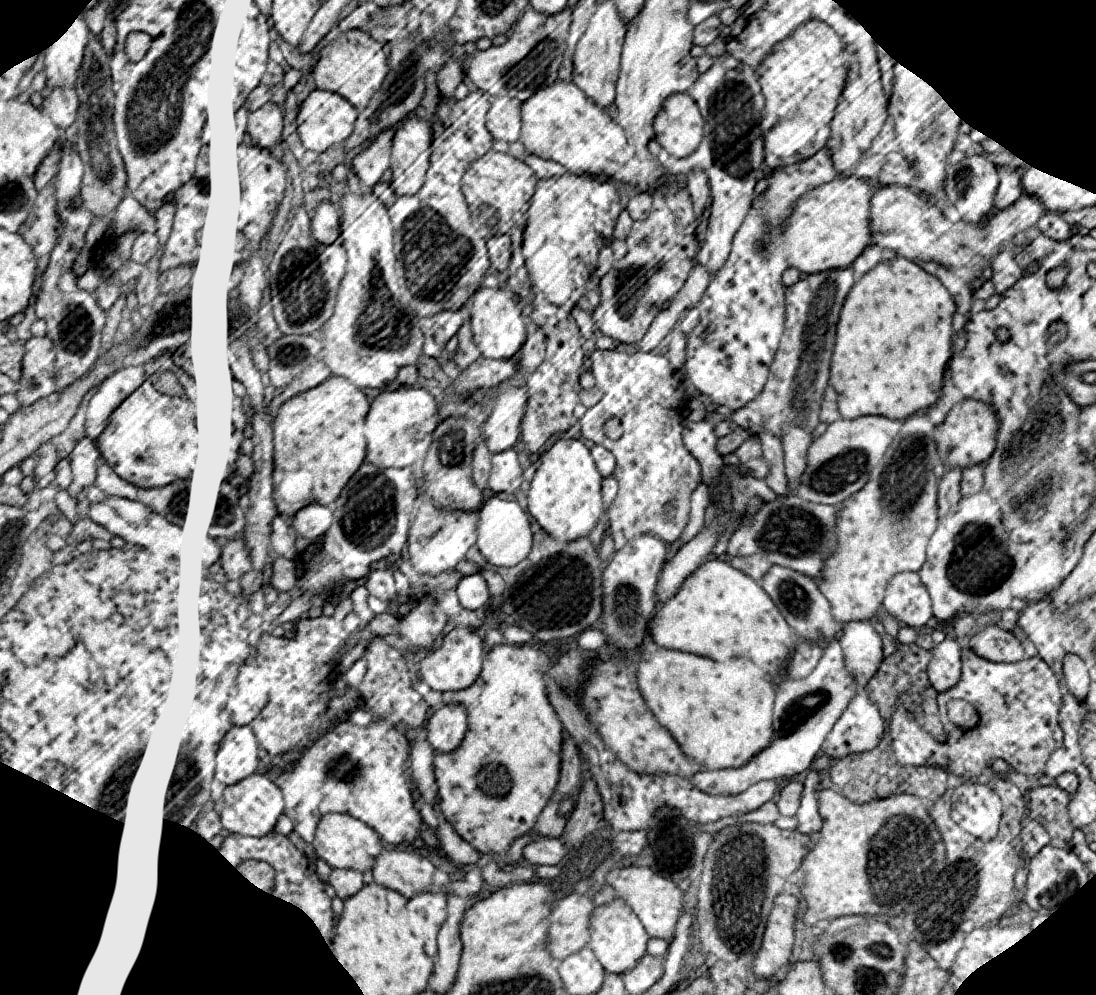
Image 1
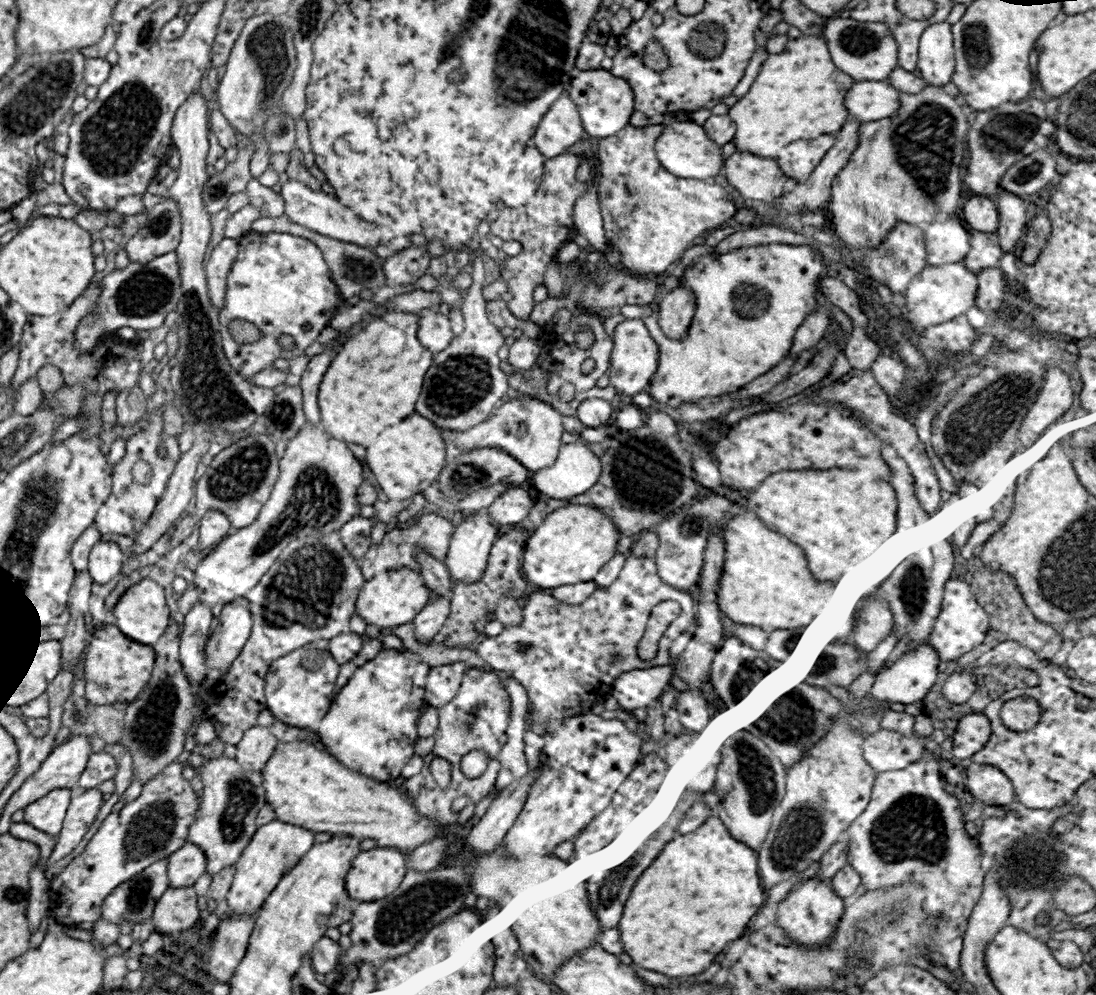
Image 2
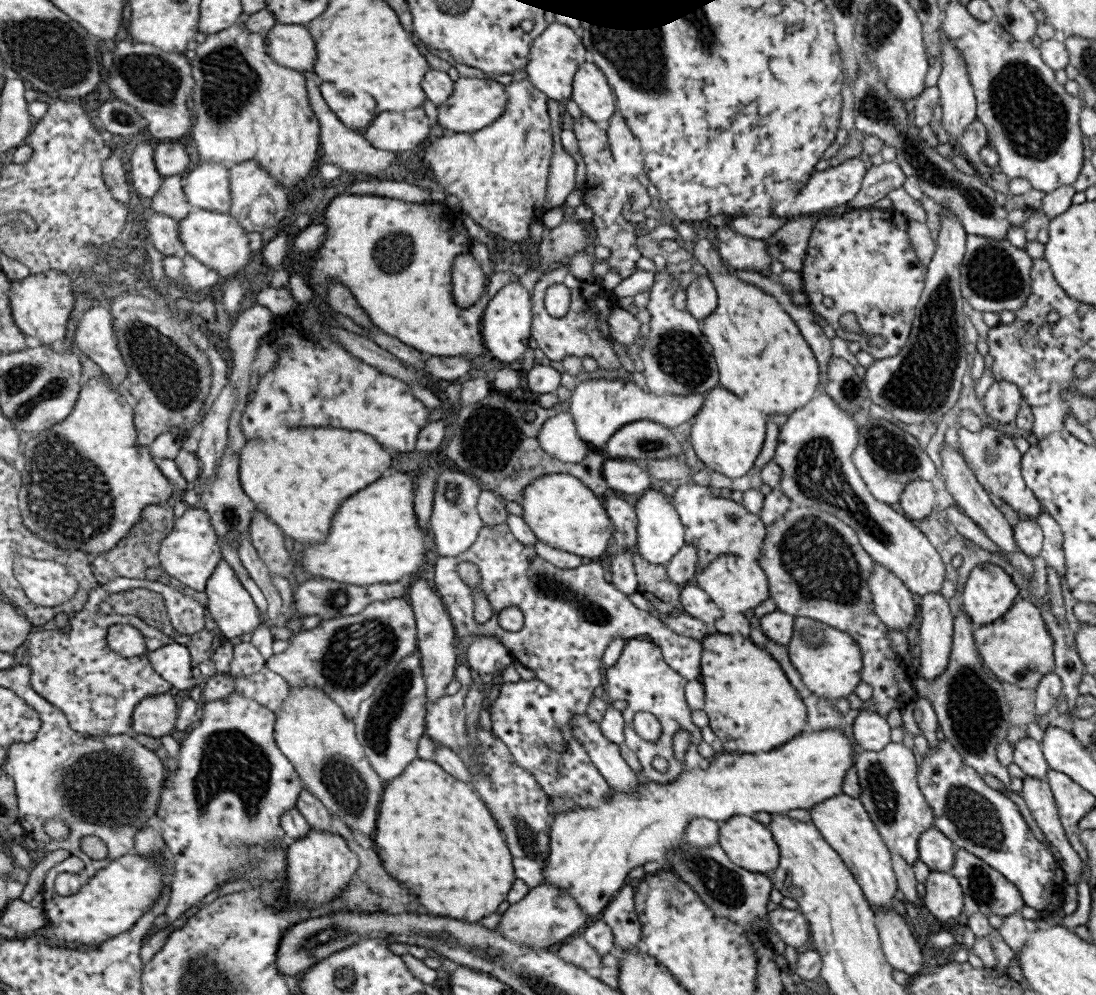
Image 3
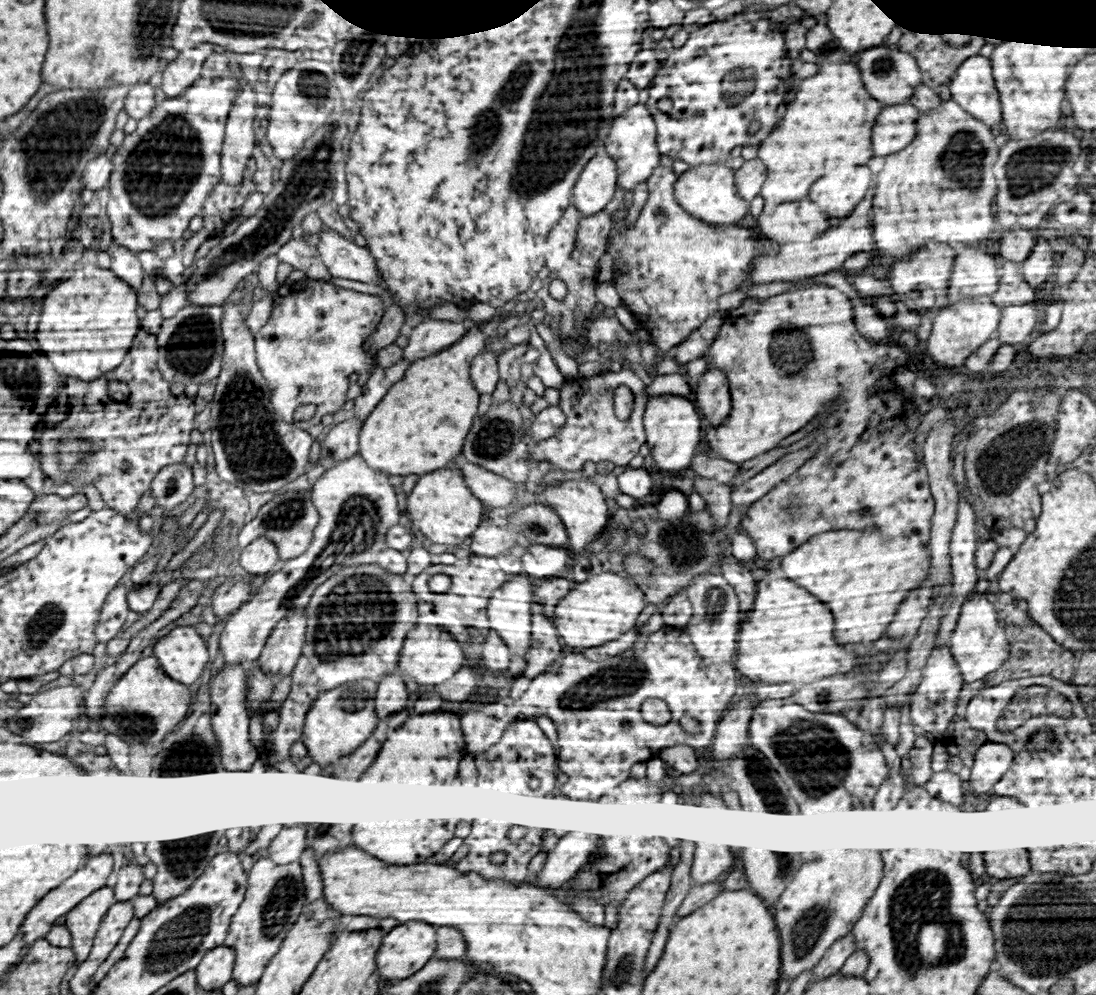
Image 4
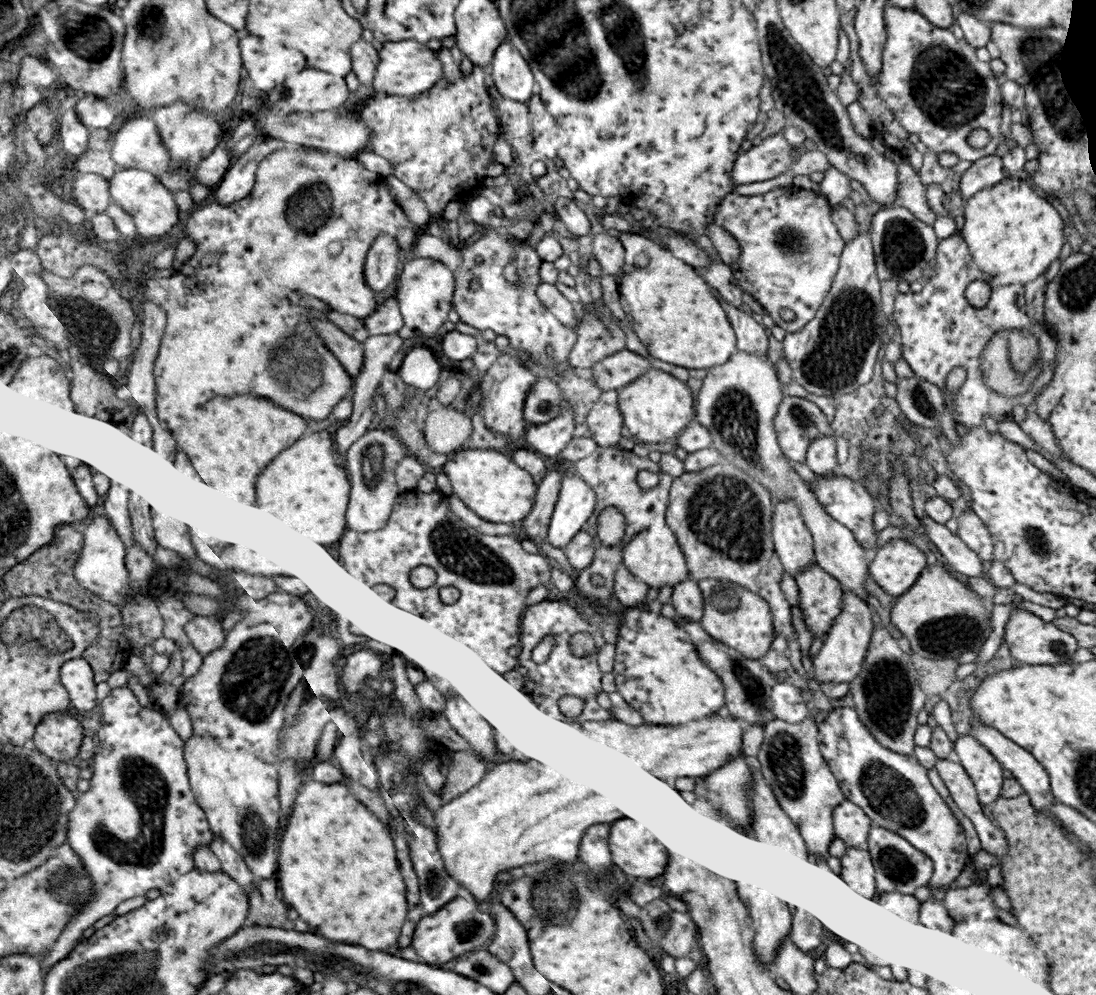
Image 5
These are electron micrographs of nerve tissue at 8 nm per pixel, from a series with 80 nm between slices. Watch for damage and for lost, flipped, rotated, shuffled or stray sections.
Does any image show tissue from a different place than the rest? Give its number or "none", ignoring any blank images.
none

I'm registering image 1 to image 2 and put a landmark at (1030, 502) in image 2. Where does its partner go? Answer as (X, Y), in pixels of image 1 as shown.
(820, 859)

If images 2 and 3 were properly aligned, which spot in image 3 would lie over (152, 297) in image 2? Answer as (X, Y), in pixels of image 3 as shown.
(982, 280)

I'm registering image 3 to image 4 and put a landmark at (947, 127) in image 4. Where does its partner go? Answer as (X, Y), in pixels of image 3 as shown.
(249, 44)

